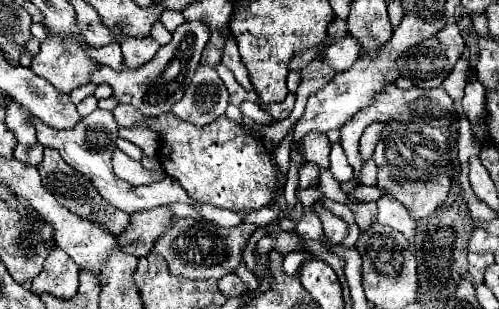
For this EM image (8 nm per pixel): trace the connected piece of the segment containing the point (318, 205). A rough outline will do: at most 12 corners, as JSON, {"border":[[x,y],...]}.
{"border":[[321,200],[313,204],[325,236],[333,244],[349,234],[347,222],[327,210]]}

